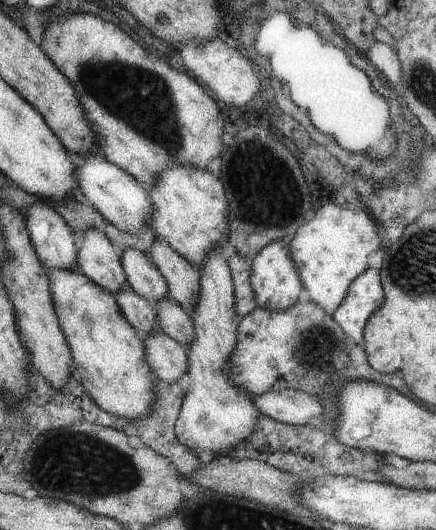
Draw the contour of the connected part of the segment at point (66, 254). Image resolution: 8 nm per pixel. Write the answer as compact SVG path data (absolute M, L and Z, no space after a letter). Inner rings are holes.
M43 201L23 211L29 241L41 266L49 269L75 268L76 234Z

